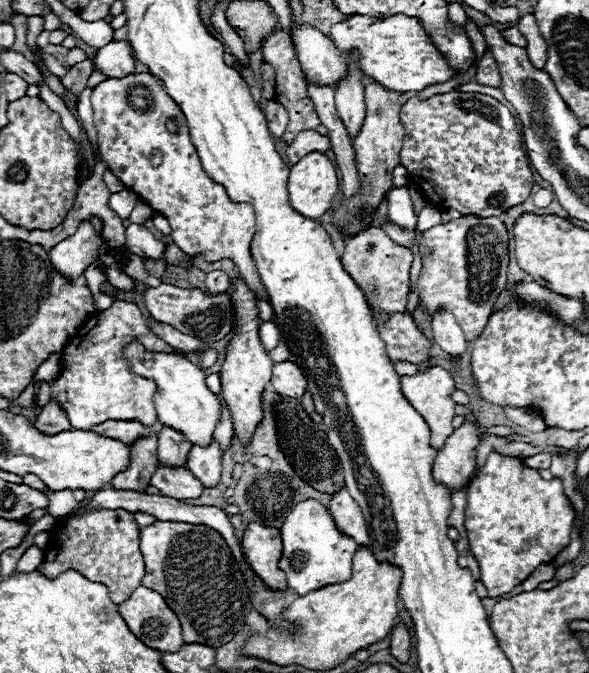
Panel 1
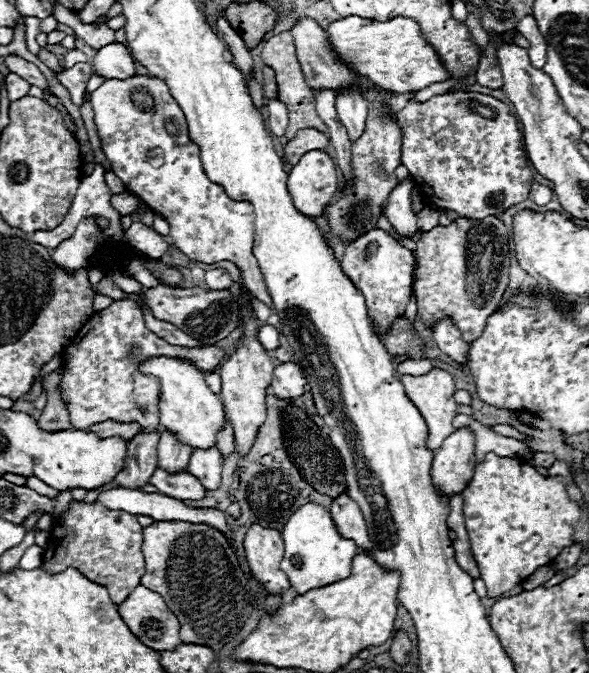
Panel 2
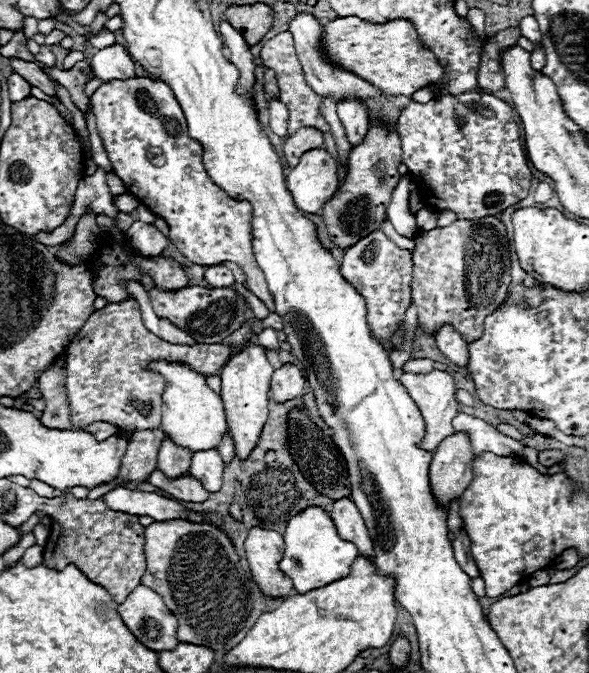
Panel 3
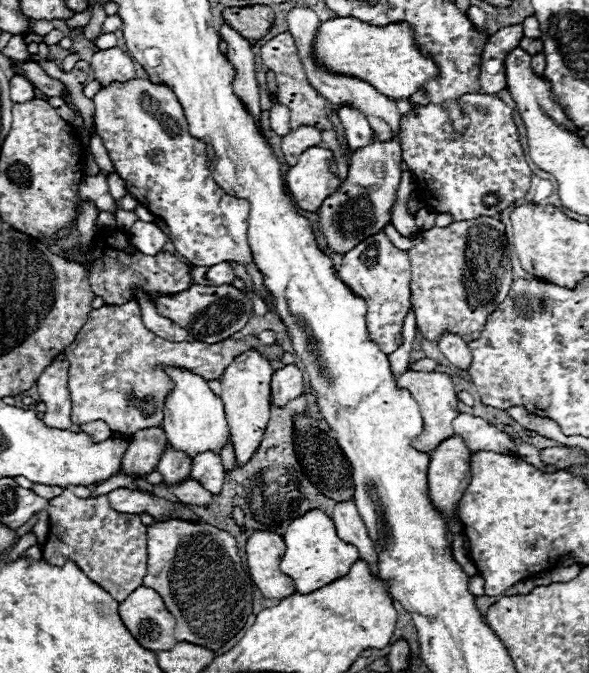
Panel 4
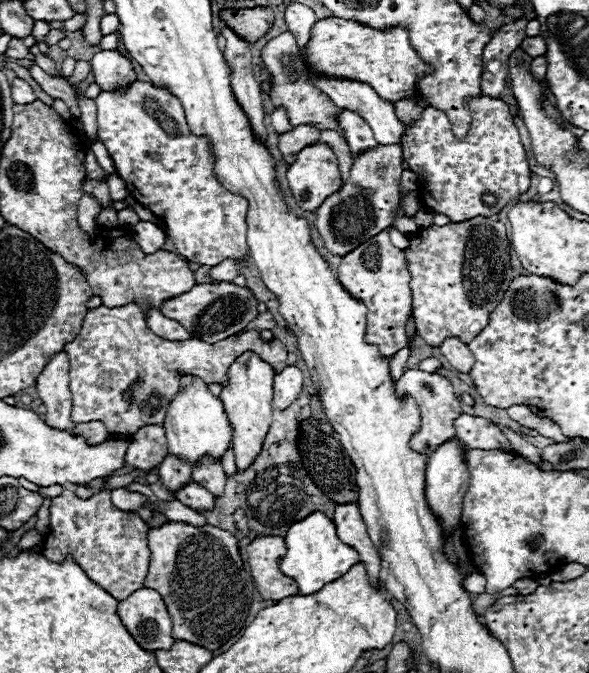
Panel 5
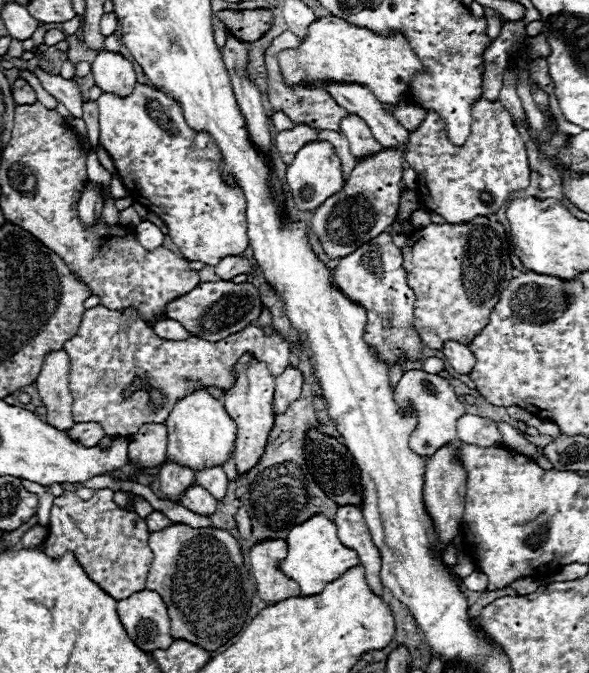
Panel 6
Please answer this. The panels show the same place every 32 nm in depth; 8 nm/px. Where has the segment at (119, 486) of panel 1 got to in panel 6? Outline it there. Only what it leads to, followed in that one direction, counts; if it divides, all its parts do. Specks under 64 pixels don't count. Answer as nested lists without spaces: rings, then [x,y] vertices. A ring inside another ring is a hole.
[[[144,424],[130,436],[128,460],[136,462],[140,468],[156,468],[166,458],[166,442],[168,436],[164,424]]]

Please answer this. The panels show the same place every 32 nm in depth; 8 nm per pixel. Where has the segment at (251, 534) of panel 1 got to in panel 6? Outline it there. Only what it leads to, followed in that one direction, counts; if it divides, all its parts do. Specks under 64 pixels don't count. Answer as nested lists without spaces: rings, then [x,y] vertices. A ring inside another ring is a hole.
[[[280,538],[262,540],[250,548],[252,576],[264,602],[276,604],[280,600],[300,596],[298,584],[280,570],[280,562],[284,558],[286,558],[286,542]]]

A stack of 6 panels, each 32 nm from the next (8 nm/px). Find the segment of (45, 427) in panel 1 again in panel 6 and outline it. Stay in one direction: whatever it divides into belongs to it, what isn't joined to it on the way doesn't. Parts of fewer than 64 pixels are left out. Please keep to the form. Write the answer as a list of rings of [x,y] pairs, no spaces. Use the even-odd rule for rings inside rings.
[[[64,350],[50,352],[44,360],[42,372],[36,380],[38,394],[46,406],[46,422],[58,430],[70,430],[72,420],[72,394],[68,390],[70,360]]]

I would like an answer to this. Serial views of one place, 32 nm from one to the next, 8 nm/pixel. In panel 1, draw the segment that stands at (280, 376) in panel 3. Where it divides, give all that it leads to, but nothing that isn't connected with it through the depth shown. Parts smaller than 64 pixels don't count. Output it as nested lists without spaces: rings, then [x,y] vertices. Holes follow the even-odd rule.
[[[290,360],[274,364],[272,384],[278,394],[290,396],[290,398],[302,398],[302,394],[306,392],[306,378],[302,370]]]

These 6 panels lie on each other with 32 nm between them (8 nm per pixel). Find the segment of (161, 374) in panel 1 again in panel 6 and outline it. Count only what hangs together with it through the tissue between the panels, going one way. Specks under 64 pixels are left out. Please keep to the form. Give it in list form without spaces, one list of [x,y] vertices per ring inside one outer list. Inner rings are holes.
[[[198,388],[184,398],[180,398],[164,426],[168,428],[168,458],[190,466],[192,470],[200,470],[204,466],[222,466],[230,452],[234,452],[234,440],[236,440],[236,424],[230,420],[230,416],[224,410],[224,404],[210,396],[206,388]]]

